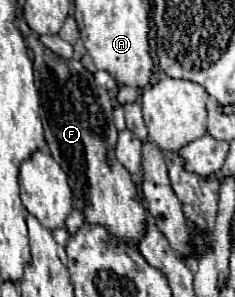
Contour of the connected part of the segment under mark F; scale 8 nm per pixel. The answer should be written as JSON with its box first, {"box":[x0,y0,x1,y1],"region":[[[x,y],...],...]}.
{"box":[26,35,148,245],"region":[[[26,35],[26,43],[34,51],[34,77],[42,99],[46,143],[52,157],[68,175],[74,207],[84,213],[86,223],[100,223],[108,227],[108,233],[132,245],[132,239],[144,231],[148,213],[142,207],[136,183],[114,155],[118,131],[114,127],[114,107],[108,91],[92,85],[94,75],[88,73],[80,61],[58,57],[30,35]]]}

